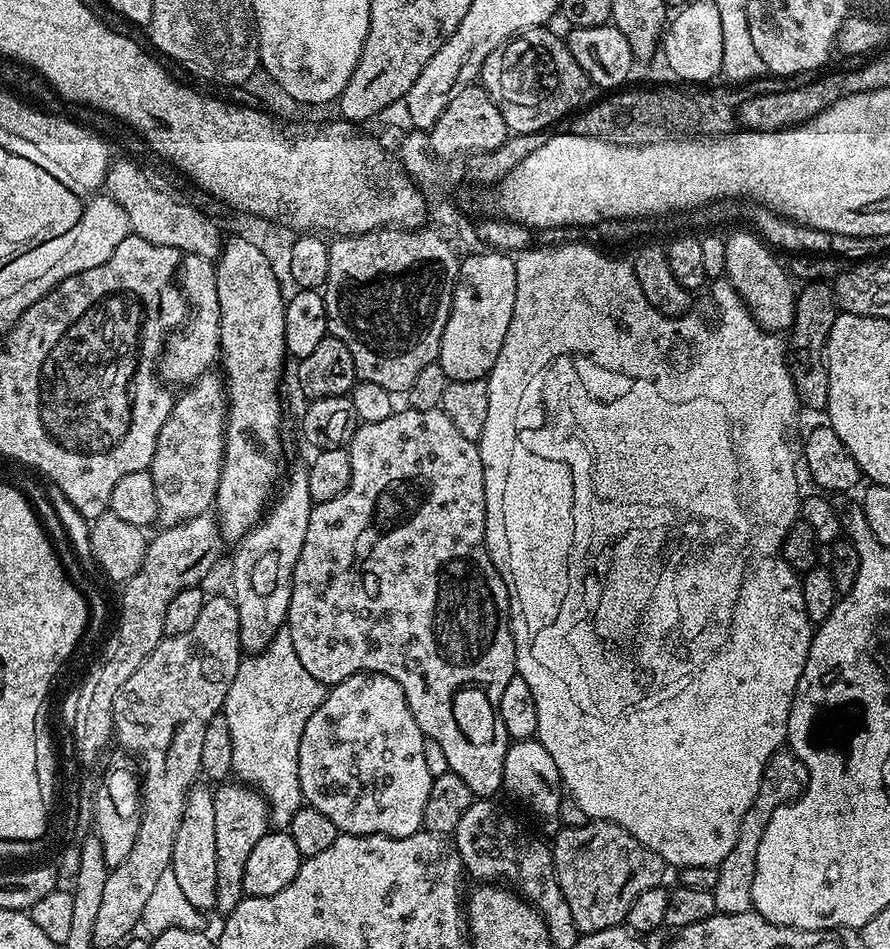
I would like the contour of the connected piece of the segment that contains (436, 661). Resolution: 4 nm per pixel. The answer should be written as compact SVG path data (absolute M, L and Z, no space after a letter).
M405 407L383 422L361 424L347 449L350 454L350 486L346 486L346 490L338 494L338 498L330 498L330 502L313 504L310 526L306 526L306 542L302 542L302 554L298 554L298 562L294 566L286 621L286 630L290 634L294 654L298 654L302 666L306 666L306 671L314 674L316 681L325 686L340 684L359 672L377 672L394 678L394 682L402 686L402 694L406 694L410 714L414 714L414 722L418 722L427 739L442 746L449 772L458 774L458 778L462 778L462 782L470 786L473 797L495 797L495 792L499 793L504 783L504 759L510 743L506 726L502 726L498 702L502 702L502 689L506 687L506 682L510 682L510 678L514 678L518 673L508 586L504 583L504 577L500 575L498 565L490 558L487 544L484 543L486 486L484 463L477 441L464 437L455 428L454 422L446 418L440 407L434 410L414 410Z

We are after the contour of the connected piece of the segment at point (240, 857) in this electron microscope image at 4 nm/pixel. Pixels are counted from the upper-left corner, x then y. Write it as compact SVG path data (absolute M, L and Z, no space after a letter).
M224 782L213 791L214 798L214 847L218 853L218 890L216 891L215 911L220 914L232 912L238 906L238 902L244 899L244 875L246 874L246 862L254 851L254 846L270 830L270 813L268 801L261 792L243 782Z

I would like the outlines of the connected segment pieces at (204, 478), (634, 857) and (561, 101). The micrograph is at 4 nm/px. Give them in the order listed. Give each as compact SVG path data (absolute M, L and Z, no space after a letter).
M216 370L203 372L199 380L181 392L184 393L175 397L166 426L162 426L150 469L154 494L158 494L160 511L158 520L164 526L181 524L195 516L203 516L215 505L224 461L224 427L228 421L228 393L223 375Z
M589 820L582 826L561 827L559 831L556 841L550 844L552 861L577 933L621 927L627 921L630 906L634 906L634 898L665 883L663 858L642 846L622 826L605 820Z
M544 26L527 28L520 35L513 36L502 51L486 58L480 71L479 83L490 94L493 102L500 105L500 113L509 133L551 129L555 120L563 121L581 107L580 99L584 91L590 88L588 77L584 75L582 66L574 62L567 43L548 30Z

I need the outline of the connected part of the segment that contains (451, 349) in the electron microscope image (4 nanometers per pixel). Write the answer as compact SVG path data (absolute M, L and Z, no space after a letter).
M484 250L460 260L460 275L456 277L446 330L442 330L438 361L449 380L485 379L498 358L498 350L502 350L516 293L516 262L511 255L505 255Z

